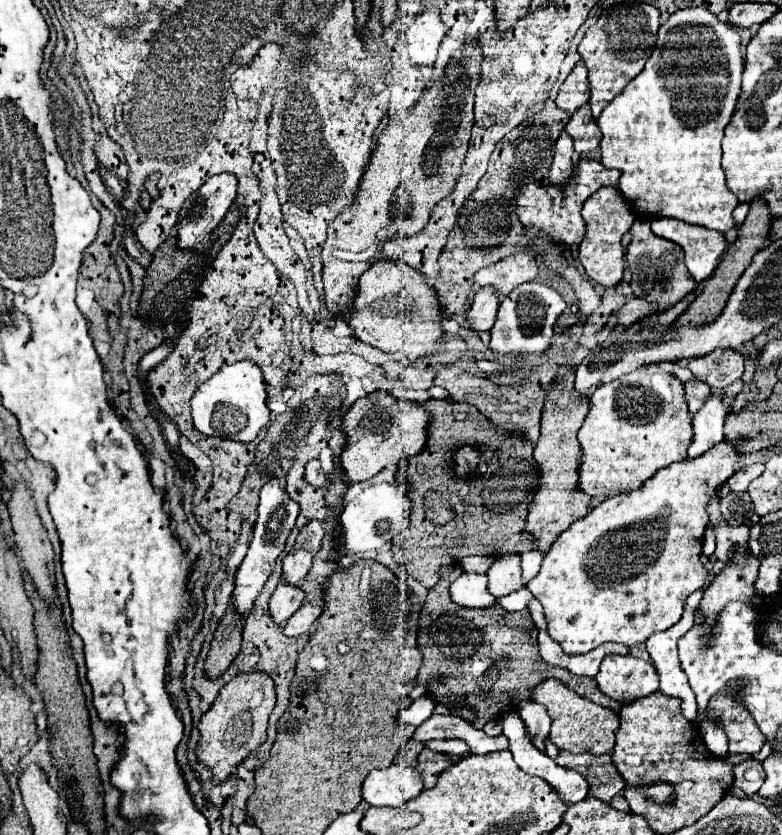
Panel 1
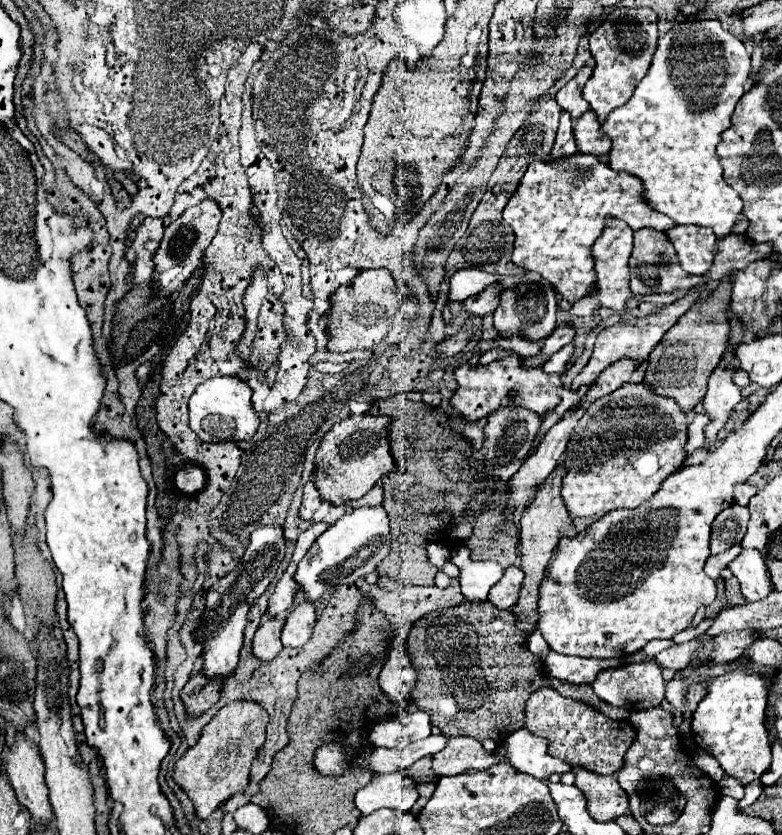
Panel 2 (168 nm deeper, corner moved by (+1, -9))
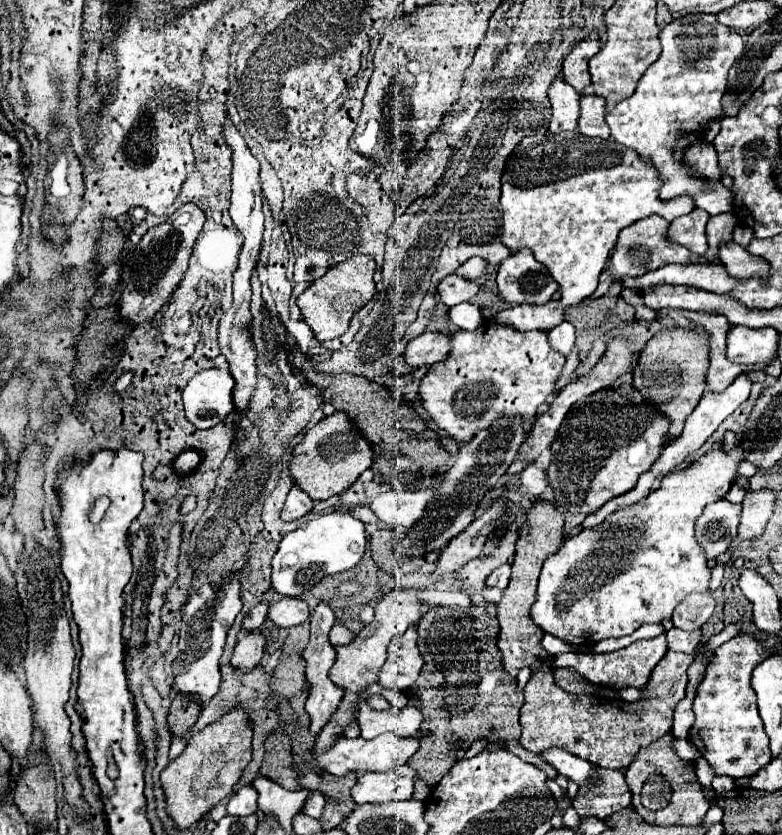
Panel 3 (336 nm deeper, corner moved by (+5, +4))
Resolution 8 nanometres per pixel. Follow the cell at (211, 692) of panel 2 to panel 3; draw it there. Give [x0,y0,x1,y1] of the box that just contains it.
[168,694,202,736]

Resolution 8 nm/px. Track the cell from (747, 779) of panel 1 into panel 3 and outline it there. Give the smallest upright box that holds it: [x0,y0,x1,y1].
[712,776,736,794]

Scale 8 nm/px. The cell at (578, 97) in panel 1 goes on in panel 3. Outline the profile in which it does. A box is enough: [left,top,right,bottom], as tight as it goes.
[562,34,602,94]

